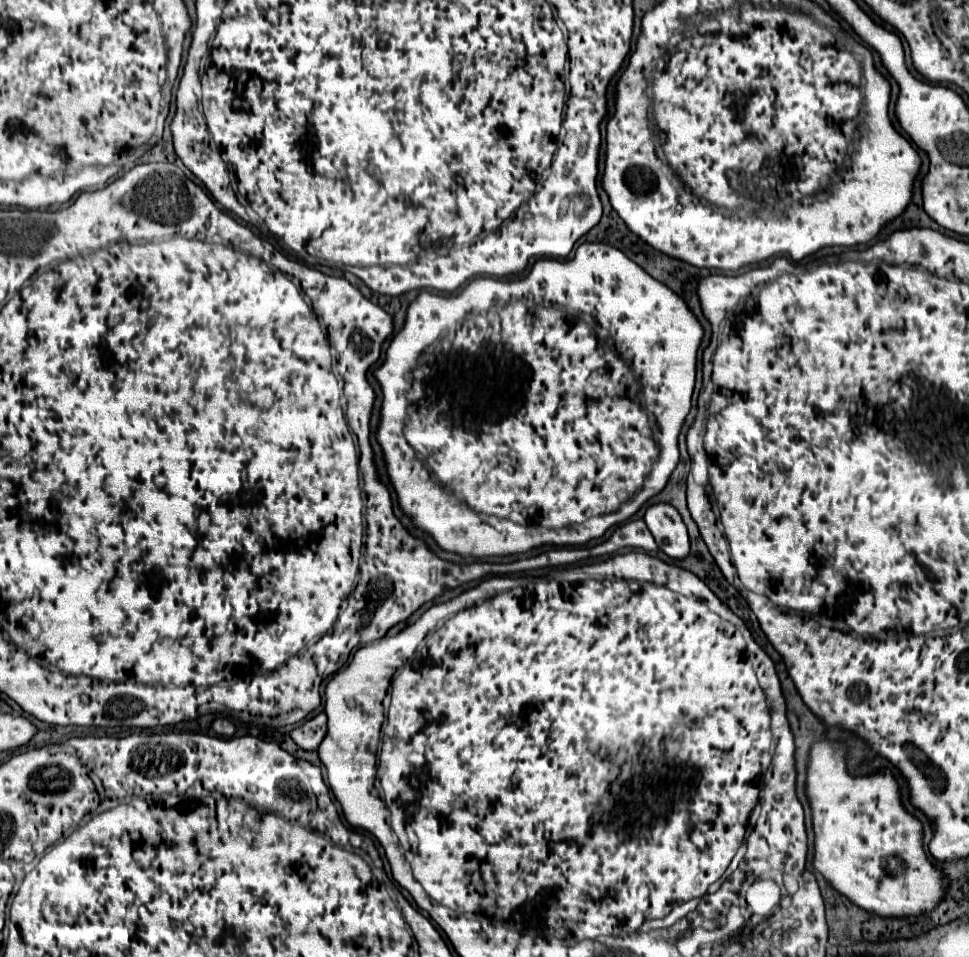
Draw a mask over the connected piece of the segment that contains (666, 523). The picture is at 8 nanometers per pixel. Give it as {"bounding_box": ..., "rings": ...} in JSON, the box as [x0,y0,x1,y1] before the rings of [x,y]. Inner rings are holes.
{"bounding_box":[644,502,690,558],"rings":[[[656,502],[646,508],[644,520],[658,548],[670,558],[684,558],[690,552],[688,530],[678,510],[668,502]]]}

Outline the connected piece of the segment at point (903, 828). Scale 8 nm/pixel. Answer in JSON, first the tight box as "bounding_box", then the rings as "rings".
{"bounding_box":[806,742,948,918],"rings":[[[828,742],[814,744],[810,750],[806,792],[812,806],[816,834],[814,868],[850,902],[878,916],[900,918],[932,910],[944,896],[948,882],[944,880],[944,874],[932,866],[932,860],[928,860],[922,850],[922,824],[904,810],[898,784],[888,770],[854,778],[848,774],[844,758],[846,750]]]}

